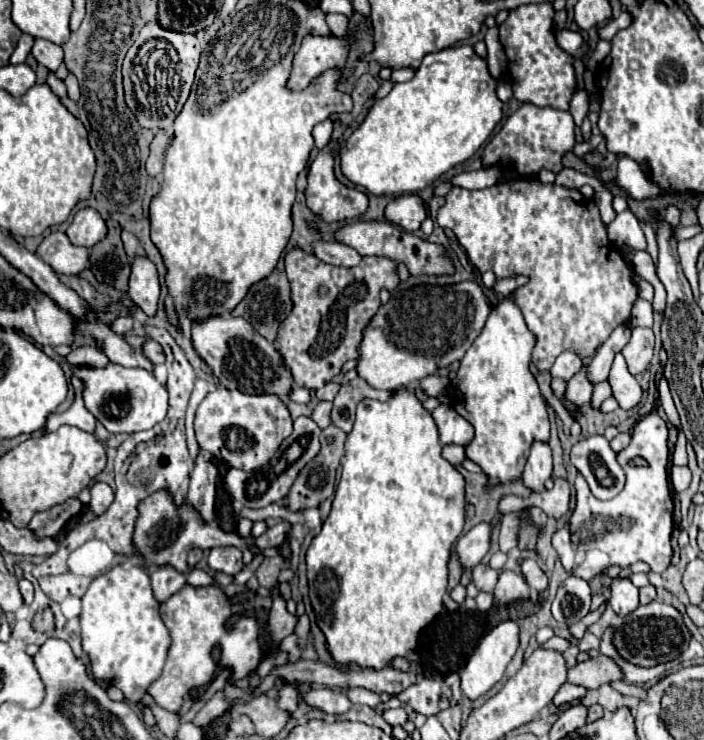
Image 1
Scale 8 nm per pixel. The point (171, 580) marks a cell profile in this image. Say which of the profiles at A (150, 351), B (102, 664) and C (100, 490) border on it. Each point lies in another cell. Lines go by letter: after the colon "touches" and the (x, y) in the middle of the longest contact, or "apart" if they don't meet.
A: apart
B: touches (152, 589)
C: apart

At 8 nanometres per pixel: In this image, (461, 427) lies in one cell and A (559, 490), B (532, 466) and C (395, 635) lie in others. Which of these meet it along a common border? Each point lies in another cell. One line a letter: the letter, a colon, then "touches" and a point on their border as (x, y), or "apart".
A: apart
B: apart
C: touches (436, 428)

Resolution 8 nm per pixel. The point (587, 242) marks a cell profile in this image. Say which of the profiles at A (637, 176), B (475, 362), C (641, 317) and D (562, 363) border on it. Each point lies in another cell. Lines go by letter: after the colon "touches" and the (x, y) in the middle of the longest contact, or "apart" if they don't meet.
A: apart
B: touches (526, 326)
C: touches (631, 308)
D: touches (561, 352)

